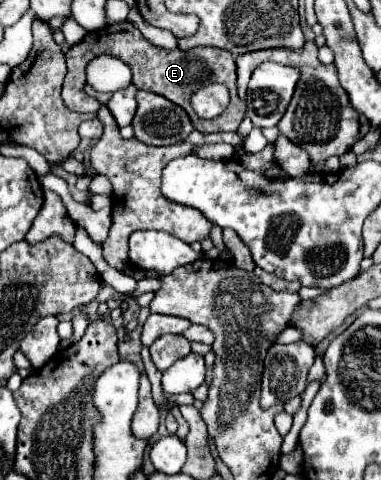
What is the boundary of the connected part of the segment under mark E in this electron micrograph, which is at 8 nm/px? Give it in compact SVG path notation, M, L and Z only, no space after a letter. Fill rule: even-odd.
M115 23L115 25L107 25L105 29L99 31L91 31L85 35L83 41L79 41L77 45L73 45L65 57L67 57L67 77L63 81L63 101L71 111L87 111L87 113L97 113L99 109L99 101L88 96L83 87L86 85L85 67L89 65L89 61L93 61L97 55L113 55L117 59L121 59L123 63L127 63L131 67L133 73L133 85L137 89L147 89L153 93L159 93L163 97L167 97L169 101L173 101L175 105L181 105L187 115L193 121L193 127L201 133L215 133L215 131L237 131L239 123L245 119L245 101L237 95L237 75L235 75L235 57L219 47L195 47L191 51L181 51L181 49L159 49L155 45L151 45L149 41L143 39L143 35L139 33L139 29L129 23ZM211 83L223 83L229 87L231 91L231 103L225 109L223 115L215 117L215 119L199 119L193 113L193 107L189 105L189 97L193 95L195 89L199 89L201 85L211 85Z

